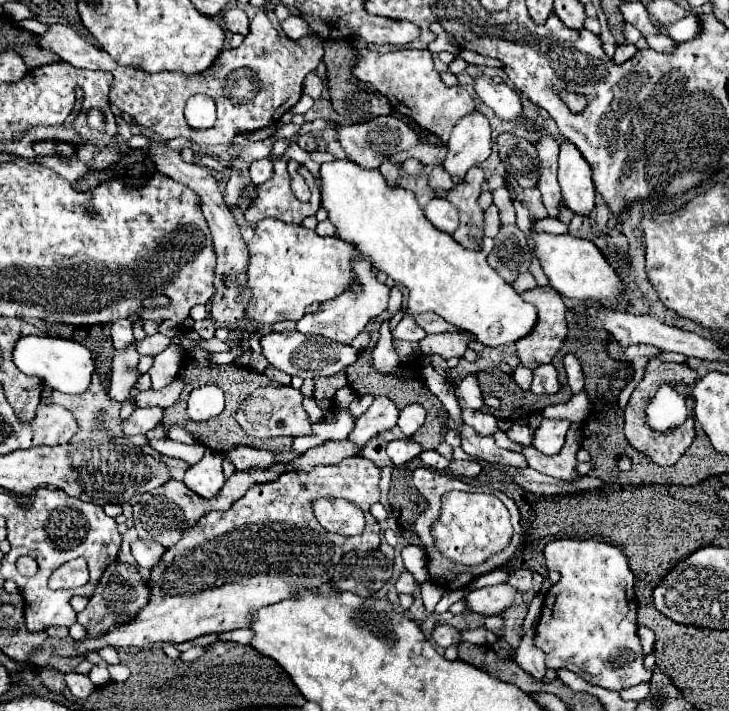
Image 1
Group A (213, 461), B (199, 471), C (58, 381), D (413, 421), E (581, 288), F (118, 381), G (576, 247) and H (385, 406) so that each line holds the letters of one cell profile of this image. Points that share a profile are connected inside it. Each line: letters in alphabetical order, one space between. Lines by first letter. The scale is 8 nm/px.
A B
C
D
E G
F
H

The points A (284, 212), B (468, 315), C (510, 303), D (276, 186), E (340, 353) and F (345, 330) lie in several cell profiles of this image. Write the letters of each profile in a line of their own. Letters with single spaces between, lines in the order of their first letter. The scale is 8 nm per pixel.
A D
B C
E
F

